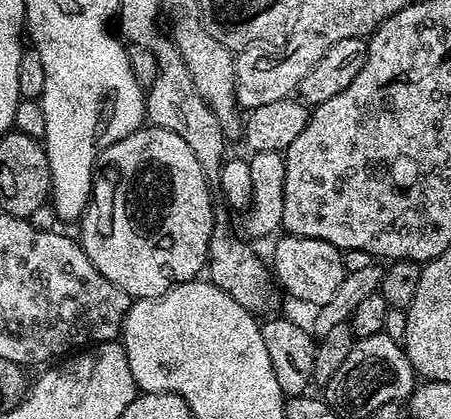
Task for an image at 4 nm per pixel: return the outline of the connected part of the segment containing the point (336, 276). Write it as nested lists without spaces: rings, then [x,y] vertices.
[[[287,233],[281,234],[276,241],[272,263],[270,259],[270,271],[275,282],[279,286],[281,283],[294,298],[301,299],[304,303],[312,303],[313,308],[326,305],[326,301],[330,301],[330,297],[338,293],[338,285],[342,285],[346,274],[344,256],[340,248],[326,241]]]

